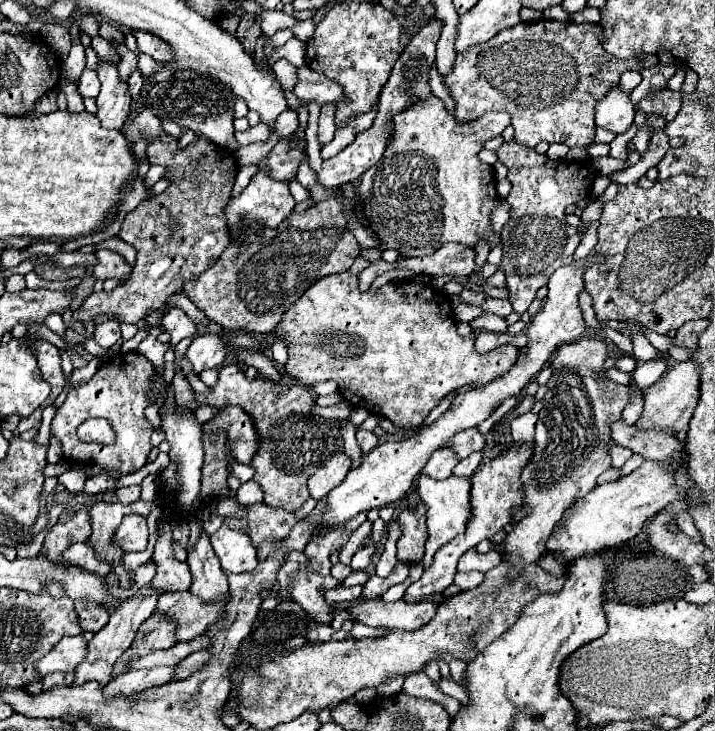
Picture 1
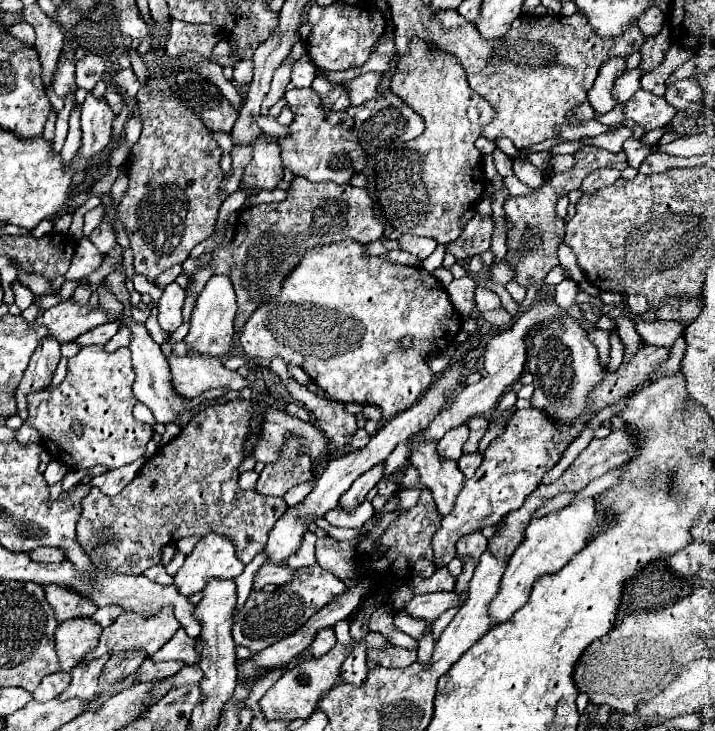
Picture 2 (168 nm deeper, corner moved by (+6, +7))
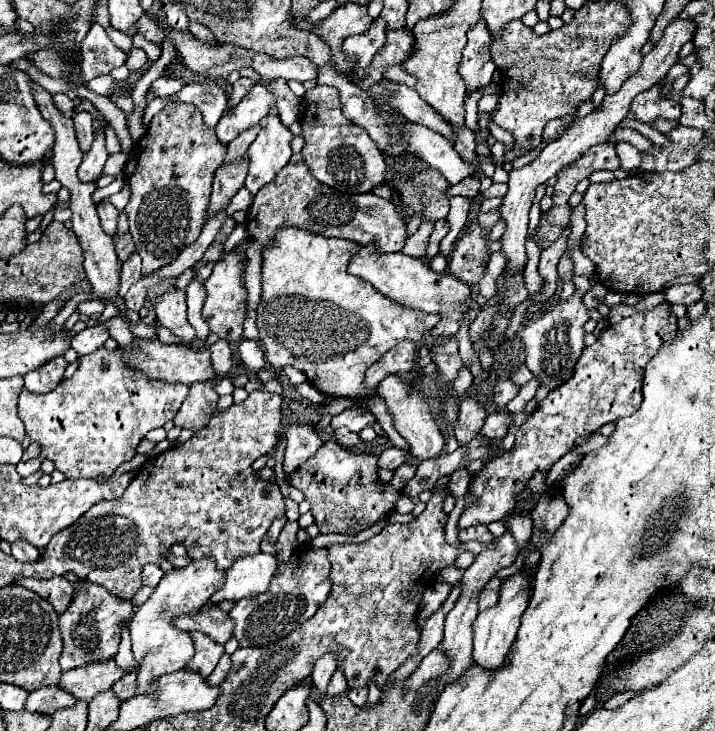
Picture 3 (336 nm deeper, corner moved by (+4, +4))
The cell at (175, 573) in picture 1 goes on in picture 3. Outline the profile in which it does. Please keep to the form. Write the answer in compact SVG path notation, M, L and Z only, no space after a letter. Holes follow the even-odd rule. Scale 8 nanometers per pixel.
M149 563L141 571L141 581L143 581L143 585L149 585L149 587L157 587L161 577L163 577L163 571L157 563Z

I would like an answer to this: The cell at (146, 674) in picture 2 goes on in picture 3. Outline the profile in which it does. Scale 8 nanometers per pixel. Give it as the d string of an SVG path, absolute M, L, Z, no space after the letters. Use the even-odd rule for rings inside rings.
M133 671L133 673L127 673L127 675L123 675L119 681L113 683L111 691L117 695L119 701L125 701L125 699L129 699L129 697L135 695L135 687L137 687L135 677L137 677L137 675L135 675L135 671Z

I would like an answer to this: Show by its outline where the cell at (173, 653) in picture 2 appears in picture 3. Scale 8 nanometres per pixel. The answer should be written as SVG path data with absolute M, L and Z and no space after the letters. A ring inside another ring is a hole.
M201 631L191 633L191 639L195 643L195 655L189 661L187 669L189 671L197 671L197 673L209 677L213 673L213 669L217 667L219 657L225 653L225 649L223 649L223 645L215 643L211 637L203 635Z

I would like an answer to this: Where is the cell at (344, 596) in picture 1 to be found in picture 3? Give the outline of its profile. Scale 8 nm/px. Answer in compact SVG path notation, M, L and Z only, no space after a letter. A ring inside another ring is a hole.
M299 545L289 561L279 563L265 593L251 599L239 599L229 613L231 619L235 619L235 639L239 641L239 647L265 647L275 643L313 617L331 591L329 571L331 563L327 559L327 549Z

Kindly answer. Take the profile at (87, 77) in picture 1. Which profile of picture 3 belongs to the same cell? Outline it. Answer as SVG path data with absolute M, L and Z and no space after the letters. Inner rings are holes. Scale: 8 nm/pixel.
M93 23L87 37L83 39L81 47L81 71L87 81L99 75L107 75L111 69L121 67L125 63L127 55L113 45L113 41L107 37L107 31Z

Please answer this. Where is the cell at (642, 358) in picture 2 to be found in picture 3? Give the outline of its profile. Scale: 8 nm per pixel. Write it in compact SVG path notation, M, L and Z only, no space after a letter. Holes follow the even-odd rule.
M667 301L659 303L655 309L651 311L643 311L643 313L633 313L625 319L621 319L619 323L611 325L607 331L603 331L603 335L589 347L583 349L581 359L577 361L577 365L573 367L573 375L571 379L565 381L565 385L559 385L557 389L553 389L541 403L539 409L527 417L525 425L521 427L521 431L517 433L517 441L515 447L511 451L505 451L505 455L495 457L493 461L489 461L473 479L473 495L477 499L477 503L473 507L469 507L461 519L459 519L459 529L471 527L473 523L491 523L491 521L501 521L505 517L505 513L509 513L515 505L515 499L521 489L525 487L525 483L533 477L533 473L537 469L545 469L549 471L553 467L553 463L557 463L557 459L561 459L561 455L565 455L573 443L579 437L591 435L595 431L599 431L601 425L605 423L613 423L621 417L629 417L637 411L643 395L641 395L641 383L643 383L643 371L645 365L649 363L649 359L659 351L661 343L669 341L671 335L677 331L677 319L675 315L671 315L671 305Z

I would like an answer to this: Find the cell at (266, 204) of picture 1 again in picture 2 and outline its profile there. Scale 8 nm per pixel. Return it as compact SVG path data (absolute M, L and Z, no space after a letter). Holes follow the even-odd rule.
M259 138L255 142L253 160L243 172L241 186L247 186L255 192L275 190L281 180L283 180L283 166L281 166L281 158L279 158L277 140L265 142L263 138Z

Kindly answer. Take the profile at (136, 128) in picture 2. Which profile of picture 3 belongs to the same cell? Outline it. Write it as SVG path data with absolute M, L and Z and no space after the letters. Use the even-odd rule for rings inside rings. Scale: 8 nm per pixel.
M161 77L157 79L151 89L149 89L149 95L147 95L147 101L155 99L155 97L167 97L167 95L173 95L177 91L181 91L185 87L185 81L181 77L177 79L171 79L171 77Z

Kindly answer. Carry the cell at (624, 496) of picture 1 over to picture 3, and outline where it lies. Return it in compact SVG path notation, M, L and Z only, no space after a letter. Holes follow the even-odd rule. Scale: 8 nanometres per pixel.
M525 571L515 573L513 577L505 579L499 595L499 603L491 607L489 611L483 611L477 615L473 623L473 661L479 663L483 669L499 669L505 665L505 657L517 637L519 625L521 625L521 615L527 609L529 603L529 577Z

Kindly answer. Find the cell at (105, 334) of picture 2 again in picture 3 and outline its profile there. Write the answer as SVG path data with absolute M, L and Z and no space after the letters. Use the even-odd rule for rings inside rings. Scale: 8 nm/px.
M97 325L97 327L87 327L81 333L77 333L71 339L71 349L77 351L77 355L87 355L97 351L99 347L103 347L103 343L109 339L109 329L105 325Z

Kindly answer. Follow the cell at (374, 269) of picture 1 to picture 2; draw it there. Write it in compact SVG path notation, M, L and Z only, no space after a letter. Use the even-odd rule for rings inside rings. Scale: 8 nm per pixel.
M401 236L399 238L399 246L401 250L417 256L419 260L425 260L437 246L437 242L433 238L419 238L419 236Z

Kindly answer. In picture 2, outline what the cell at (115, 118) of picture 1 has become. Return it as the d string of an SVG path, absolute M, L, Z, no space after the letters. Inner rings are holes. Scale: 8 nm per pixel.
M87 94L87 100L81 106L81 130L83 130L83 144L81 144L81 156L95 156L99 154L111 140L113 134L113 110L107 104L105 98L97 98L93 94Z

